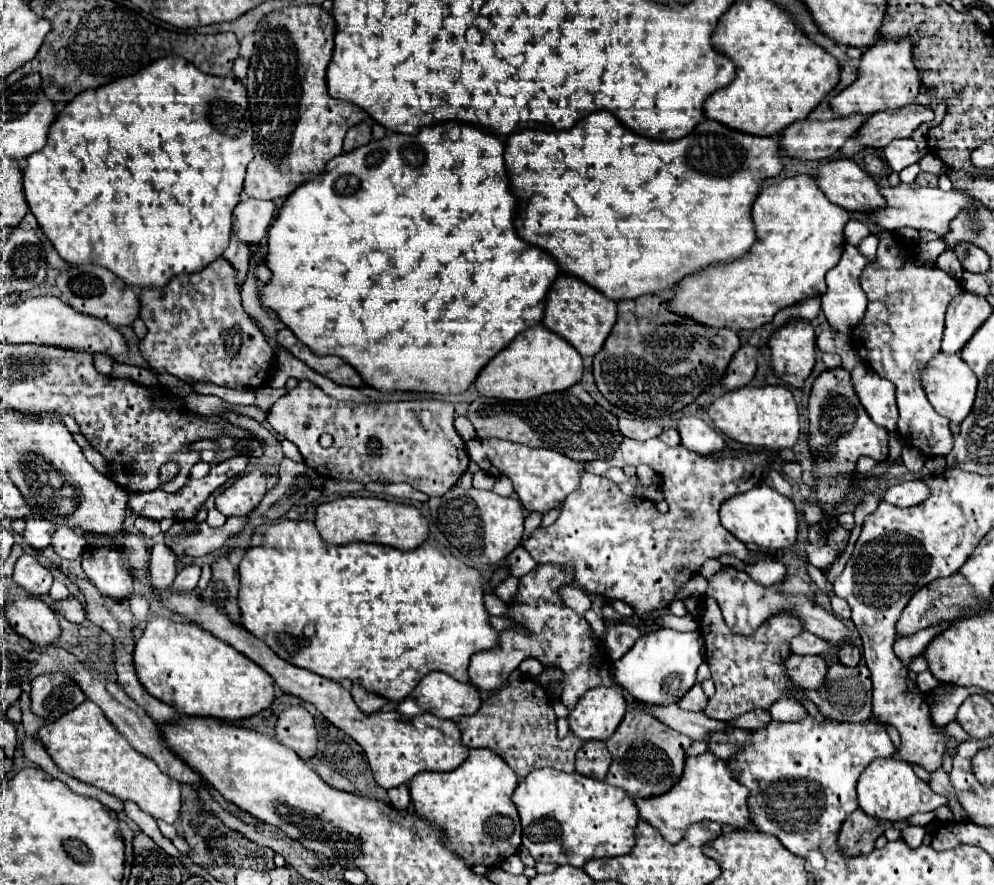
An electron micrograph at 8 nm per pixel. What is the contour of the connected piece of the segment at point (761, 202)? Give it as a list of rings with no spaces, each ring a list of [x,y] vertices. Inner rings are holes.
[[[796,174],[792,178],[780,180],[778,184],[762,188],[752,206],[752,220],[758,236],[758,242],[752,246],[752,250],[740,260],[708,266],[706,270],[700,270],[698,274],[690,274],[690,278],[684,278],[676,288],[676,296],[670,300],[670,308],[678,310],[678,314],[690,314],[696,322],[702,322],[706,326],[756,330],[772,322],[778,310],[806,298],[822,296],[826,292],[824,276],[842,258],[846,244],[844,226],[850,220],[850,212],[842,206],[832,204],[818,188],[814,176]]]

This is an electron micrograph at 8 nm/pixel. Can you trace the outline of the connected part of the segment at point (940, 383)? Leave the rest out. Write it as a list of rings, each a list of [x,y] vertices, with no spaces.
[[[940,352],[924,368],[922,386],[928,394],[928,400],[934,406],[934,410],[938,414],[946,416],[950,422],[960,424],[972,410],[972,404],[974,404],[974,398],[976,398],[976,388],[978,388],[978,378],[972,372],[972,368],[960,356],[946,356],[946,354]]]

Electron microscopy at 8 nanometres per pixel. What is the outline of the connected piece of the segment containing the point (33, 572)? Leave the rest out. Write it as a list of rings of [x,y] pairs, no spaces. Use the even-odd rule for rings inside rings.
[[[24,552],[16,566],[14,566],[14,576],[12,576],[20,586],[30,590],[32,594],[48,594],[52,586],[52,574],[48,568],[44,568],[34,554]]]

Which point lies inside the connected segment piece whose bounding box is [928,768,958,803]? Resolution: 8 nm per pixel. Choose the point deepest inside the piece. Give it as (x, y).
(939, 781)

